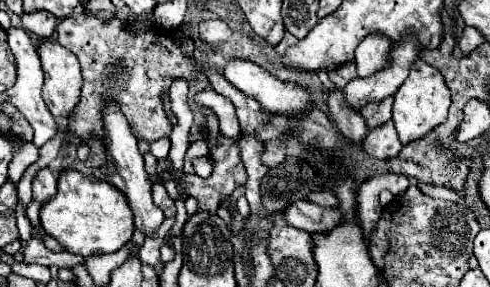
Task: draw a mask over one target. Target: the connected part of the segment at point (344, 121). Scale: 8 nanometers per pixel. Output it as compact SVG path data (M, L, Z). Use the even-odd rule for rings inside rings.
M335 88L329 92L329 100L327 100L327 108L329 114L335 122L335 126L353 142L359 142L367 136L367 128L365 128L365 120L359 112L351 110L351 106L347 106L347 98L343 98L343 88Z

